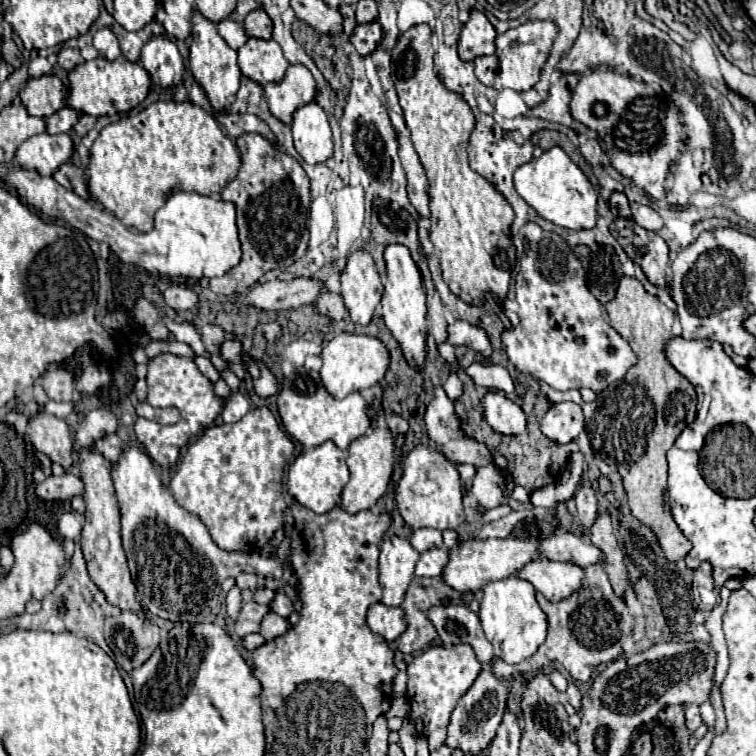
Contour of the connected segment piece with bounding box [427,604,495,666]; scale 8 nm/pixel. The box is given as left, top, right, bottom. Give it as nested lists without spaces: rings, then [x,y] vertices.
[[[455,604],[431,606],[427,610],[427,618],[435,626],[437,638],[445,646],[459,644],[459,642],[471,644],[471,648],[475,650],[475,654],[479,656],[483,666],[487,666],[491,660],[495,660],[495,654],[483,634],[479,618],[467,606],[463,606],[463,604],[461,606],[455,606]]]

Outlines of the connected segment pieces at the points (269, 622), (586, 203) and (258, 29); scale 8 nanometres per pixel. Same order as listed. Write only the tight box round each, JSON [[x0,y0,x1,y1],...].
[[261,612,289,640],[513,148,597,230],[243,10,273,40]]

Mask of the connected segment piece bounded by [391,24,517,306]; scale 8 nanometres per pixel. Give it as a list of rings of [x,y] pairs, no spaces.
[[[427,24],[413,26],[401,34],[393,48],[391,78],[411,132],[411,142],[427,172],[431,208],[429,238],[441,260],[443,280],[467,304],[479,304],[485,292],[491,292],[497,304],[503,306],[511,284],[511,268],[517,260],[511,242],[513,208],[491,182],[469,168],[467,144],[475,118],[467,102],[459,94],[451,94],[439,80],[433,68],[431,28]]]

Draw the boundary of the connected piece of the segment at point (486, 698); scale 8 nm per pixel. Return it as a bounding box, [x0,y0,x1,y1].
[445,670,507,754]

